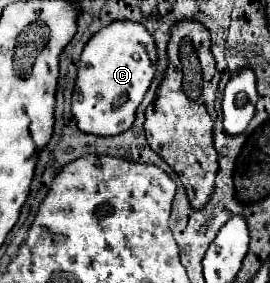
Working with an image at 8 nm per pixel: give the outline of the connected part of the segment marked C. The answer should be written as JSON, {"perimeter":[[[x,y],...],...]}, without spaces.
{"perimeter":[[[117,20],[99,30],[85,46],[73,92],[73,116],[85,134],[115,136],[135,122],[135,110],[157,72],[157,44],[143,24]]]}

